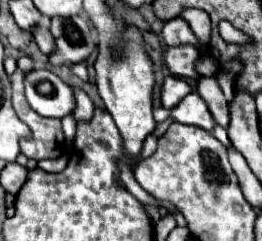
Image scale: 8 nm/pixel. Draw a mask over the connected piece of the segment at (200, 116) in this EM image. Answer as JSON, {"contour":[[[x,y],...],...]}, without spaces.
{"contour":[[[190,92],[176,108],[172,108],[170,118],[176,120],[176,122],[182,122],[182,124],[200,126],[200,128],[204,128],[208,132],[212,132],[214,126],[216,126],[214,116],[210,114],[206,102],[202,102],[198,92]]]}

